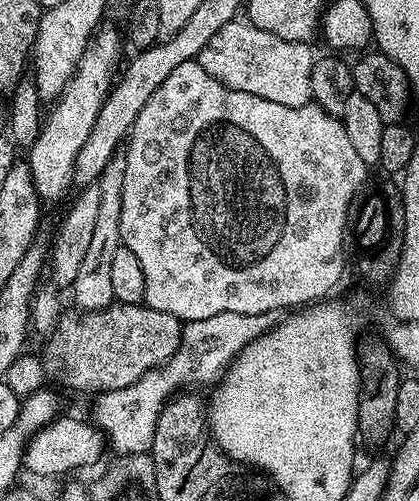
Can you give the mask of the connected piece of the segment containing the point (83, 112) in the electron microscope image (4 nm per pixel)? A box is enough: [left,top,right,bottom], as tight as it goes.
[25,28,125,203]

